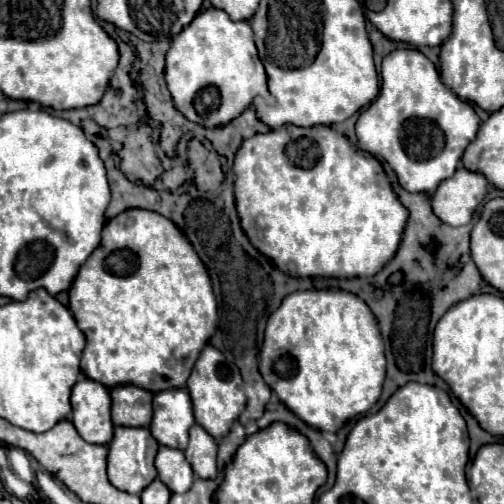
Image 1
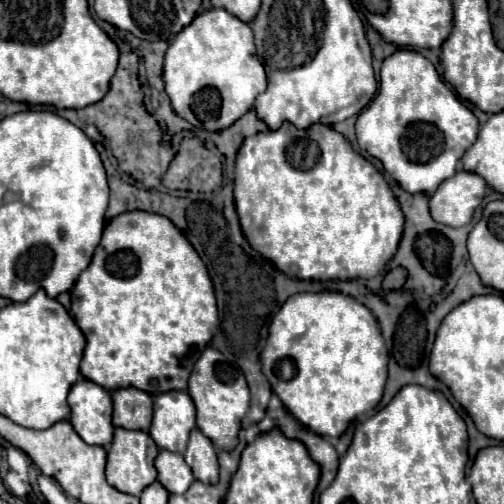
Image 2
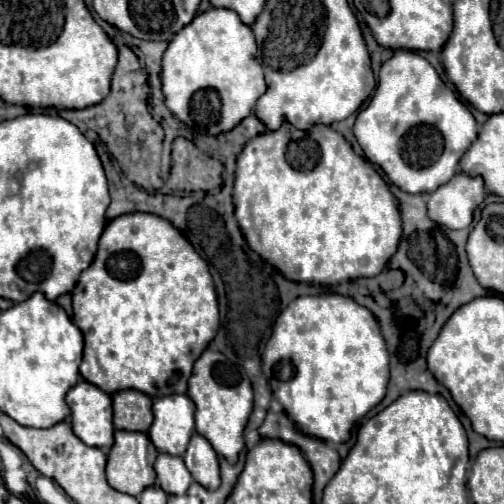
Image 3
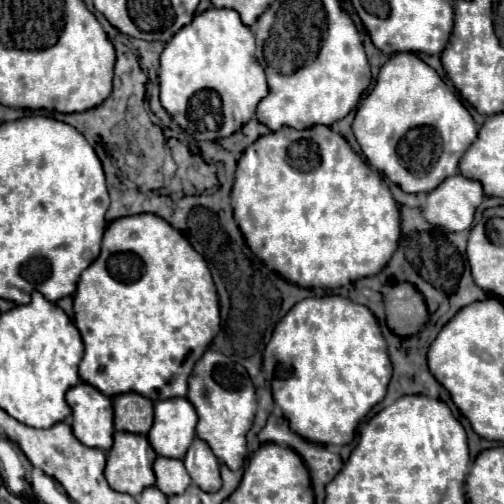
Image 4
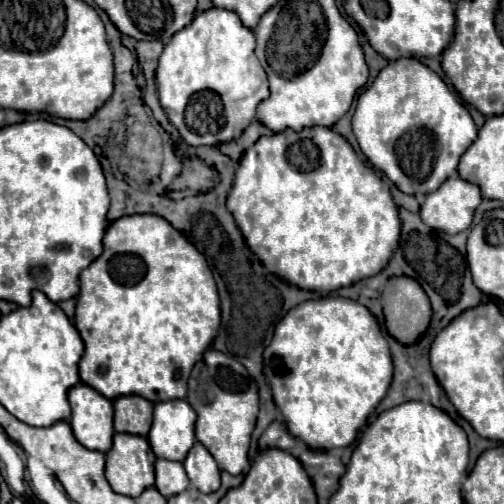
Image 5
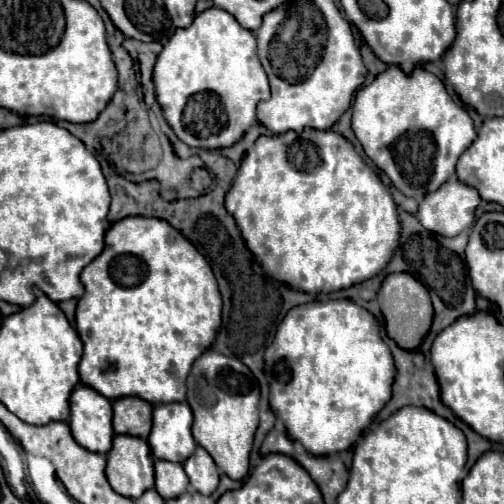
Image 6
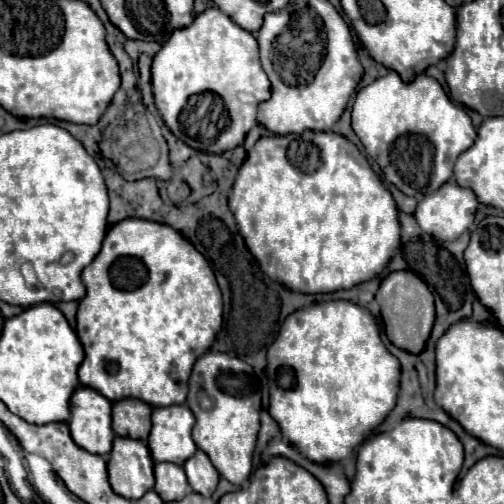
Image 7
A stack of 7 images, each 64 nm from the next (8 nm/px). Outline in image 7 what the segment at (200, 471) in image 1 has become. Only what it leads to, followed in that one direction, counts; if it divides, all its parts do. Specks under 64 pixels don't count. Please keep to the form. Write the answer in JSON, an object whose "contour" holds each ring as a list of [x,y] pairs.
{"contour":[[[198,450],[192,458],[186,460],[184,472],[186,472],[188,484],[192,486],[194,492],[198,492],[202,496],[212,496],[212,492],[218,486],[220,474],[216,472],[216,468],[212,466],[210,458],[202,450]]]}

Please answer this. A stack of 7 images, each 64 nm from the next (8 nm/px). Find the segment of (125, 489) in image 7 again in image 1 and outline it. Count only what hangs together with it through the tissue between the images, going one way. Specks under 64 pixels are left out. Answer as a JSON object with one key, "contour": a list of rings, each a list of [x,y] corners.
{"contour":[[[118,426],[108,446],[108,480],[118,490],[130,494],[140,494],[156,478],[156,468],[148,466],[140,452],[134,454],[136,444],[154,446],[148,428]]]}

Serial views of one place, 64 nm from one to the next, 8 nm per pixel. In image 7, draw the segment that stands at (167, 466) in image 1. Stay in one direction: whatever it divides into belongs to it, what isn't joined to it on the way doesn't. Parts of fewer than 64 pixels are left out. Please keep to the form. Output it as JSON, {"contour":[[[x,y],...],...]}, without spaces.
{"contour":[[[160,462],[154,466],[154,476],[156,476],[156,486],[154,492],[164,500],[182,500],[188,492],[188,480],[184,474],[184,468],[178,464],[168,464]]]}

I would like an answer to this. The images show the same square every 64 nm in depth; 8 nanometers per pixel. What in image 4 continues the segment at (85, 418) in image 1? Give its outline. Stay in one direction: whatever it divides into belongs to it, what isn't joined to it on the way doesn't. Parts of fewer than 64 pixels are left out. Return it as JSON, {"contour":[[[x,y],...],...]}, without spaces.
{"contour":[[[86,382],[72,386],[66,392],[66,400],[72,408],[74,436],[90,448],[110,450],[114,436],[112,422],[112,398]]]}

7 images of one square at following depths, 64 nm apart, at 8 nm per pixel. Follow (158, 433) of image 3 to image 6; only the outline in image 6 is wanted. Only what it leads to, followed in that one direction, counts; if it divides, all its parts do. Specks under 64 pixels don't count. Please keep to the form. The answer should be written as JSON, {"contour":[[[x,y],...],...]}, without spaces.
{"contour":[[[186,402],[158,404],[153,409],[153,424],[148,436],[154,458],[168,462],[184,462],[194,452],[192,410]]]}

